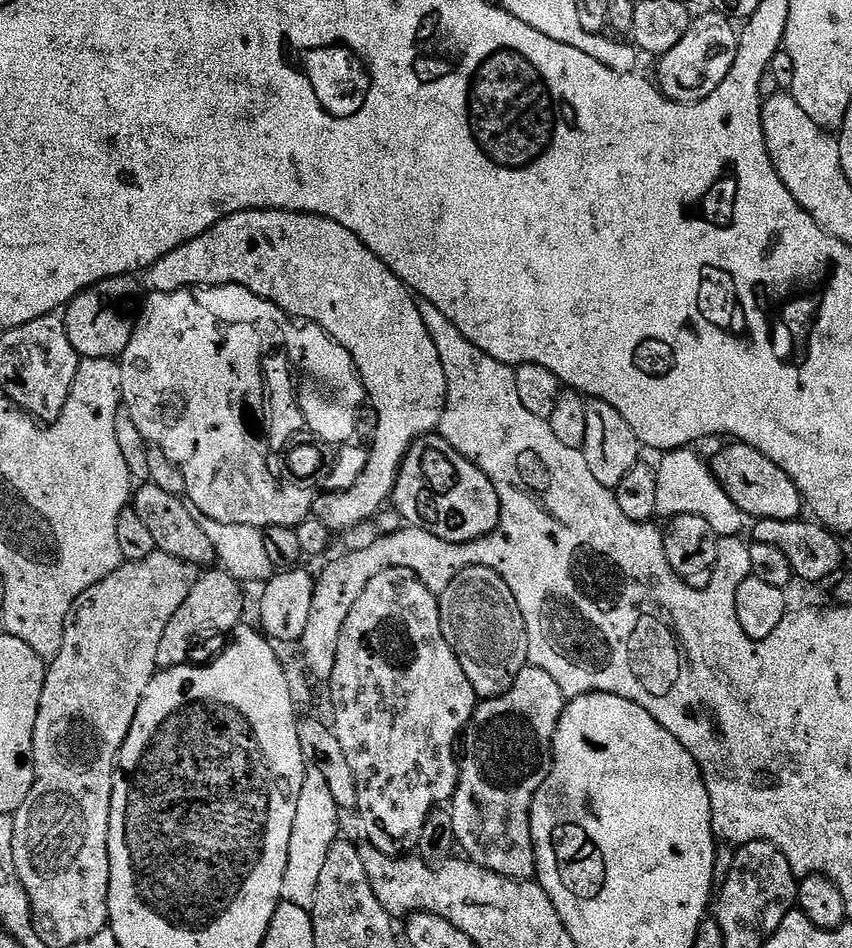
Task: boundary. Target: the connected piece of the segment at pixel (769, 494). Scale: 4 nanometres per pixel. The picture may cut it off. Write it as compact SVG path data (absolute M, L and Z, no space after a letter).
M732 442L729 445L729 448L722 449L713 460L710 460L710 467L712 473L716 475L716 481L722 486L722 490L726 490L726 494L730 494L730 502L734 502L734 506L738 506L738 510L742 510L753 521L801 519L803 512L800 511L805 511L806 505L804 497L801 496L796 483L790 478L790 474L786 474L786 470L774 466L774 462L770 462L770 458L766 458L766 454L754 450L754 446L739 442Z

